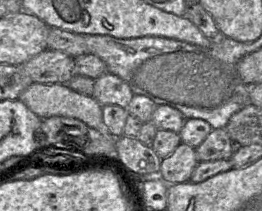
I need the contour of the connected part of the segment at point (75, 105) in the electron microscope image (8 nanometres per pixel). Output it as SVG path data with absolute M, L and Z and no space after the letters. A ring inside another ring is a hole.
M32 83L20 94L18 99L41 119L53 116L74 118L98 130L106 137L113 137L103 120L103 106L94 97L78 93L65 84Z

